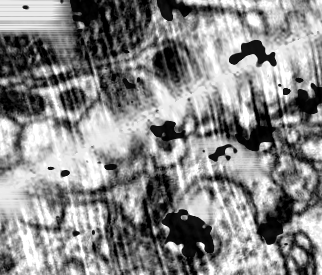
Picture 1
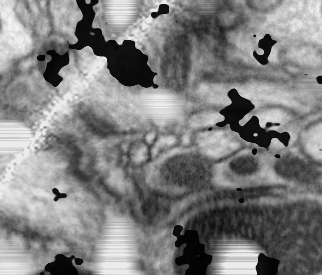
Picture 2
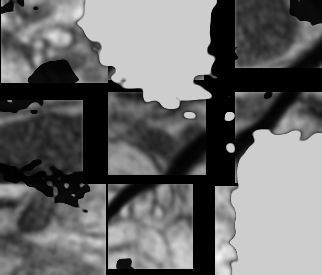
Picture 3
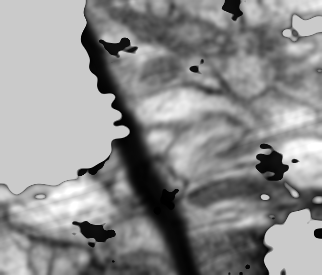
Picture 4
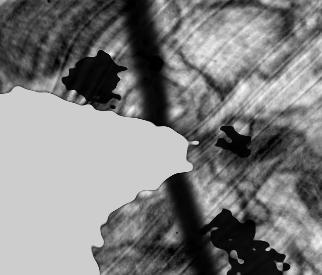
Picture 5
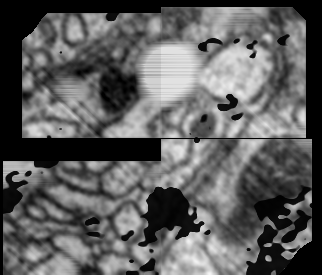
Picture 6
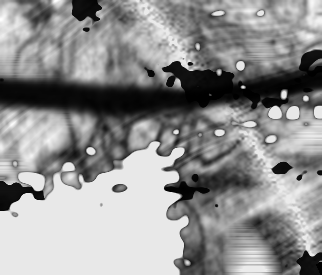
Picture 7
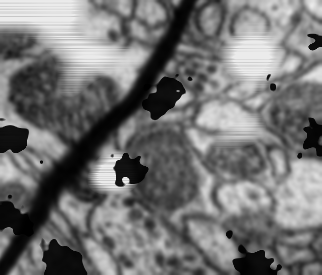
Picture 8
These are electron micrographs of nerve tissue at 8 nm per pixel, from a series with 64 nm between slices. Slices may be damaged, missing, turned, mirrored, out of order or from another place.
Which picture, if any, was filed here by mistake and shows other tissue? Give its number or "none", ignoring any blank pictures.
8

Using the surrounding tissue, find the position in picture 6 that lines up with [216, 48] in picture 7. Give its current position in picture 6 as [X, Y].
[120, 60]

